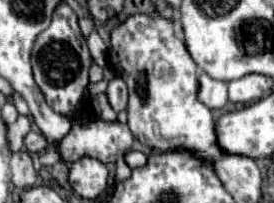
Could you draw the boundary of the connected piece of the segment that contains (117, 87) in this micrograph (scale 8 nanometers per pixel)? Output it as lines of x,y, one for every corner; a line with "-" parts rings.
115,76
115,78
109,82
105,94
107,94
109,104
111,104
111,108
113,108
115,112
121,112
121,110
127,108
127,96
129,96
129,92
127,92
127,84
125,84
125,80
123,80
121,76

